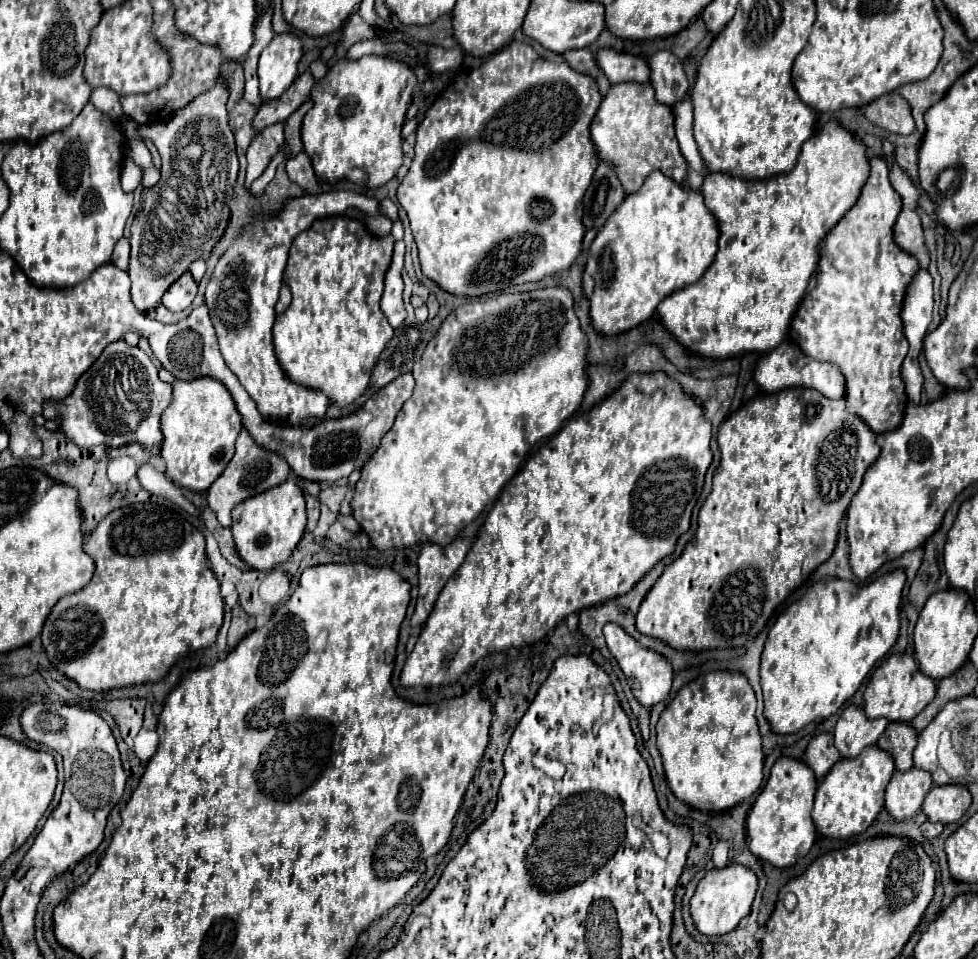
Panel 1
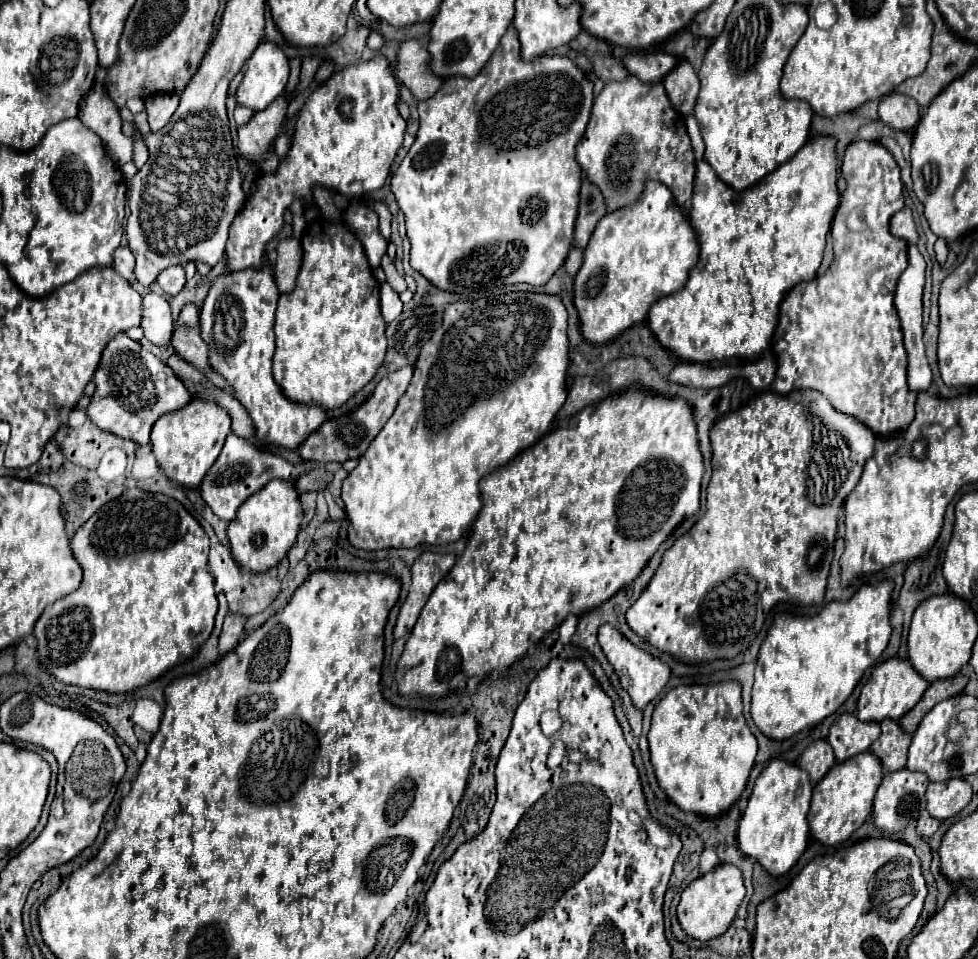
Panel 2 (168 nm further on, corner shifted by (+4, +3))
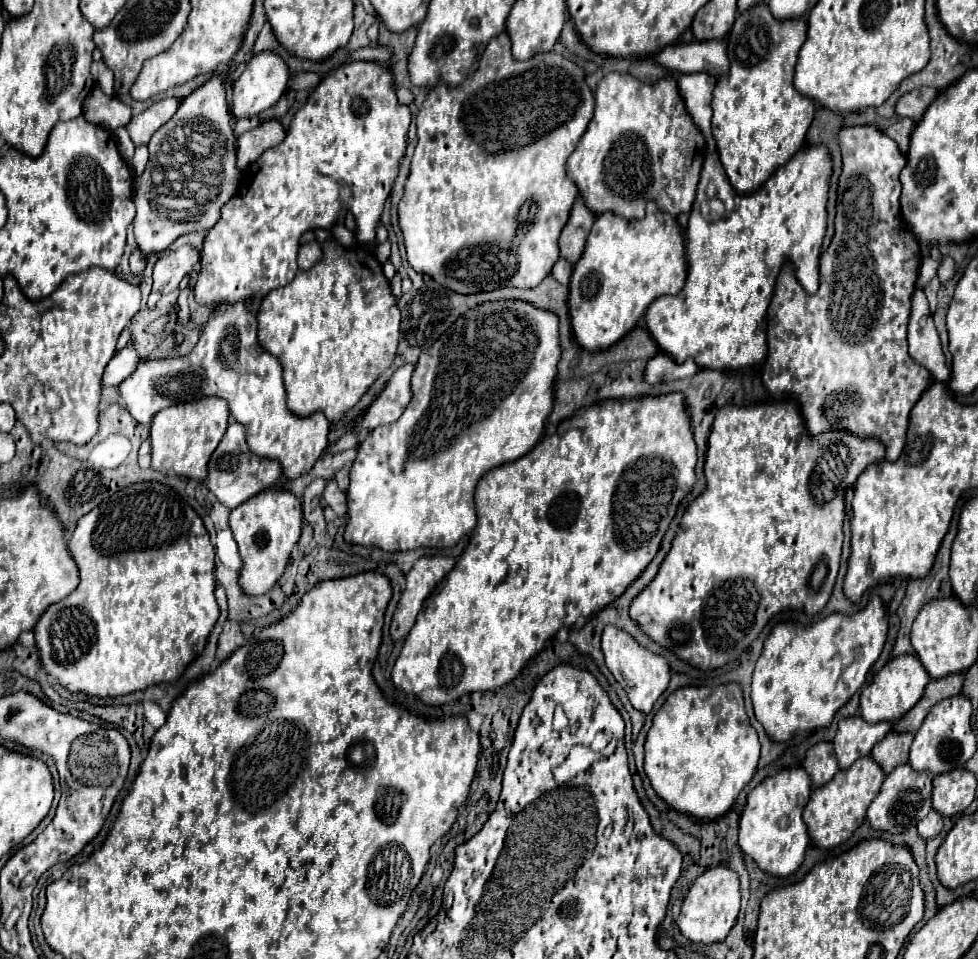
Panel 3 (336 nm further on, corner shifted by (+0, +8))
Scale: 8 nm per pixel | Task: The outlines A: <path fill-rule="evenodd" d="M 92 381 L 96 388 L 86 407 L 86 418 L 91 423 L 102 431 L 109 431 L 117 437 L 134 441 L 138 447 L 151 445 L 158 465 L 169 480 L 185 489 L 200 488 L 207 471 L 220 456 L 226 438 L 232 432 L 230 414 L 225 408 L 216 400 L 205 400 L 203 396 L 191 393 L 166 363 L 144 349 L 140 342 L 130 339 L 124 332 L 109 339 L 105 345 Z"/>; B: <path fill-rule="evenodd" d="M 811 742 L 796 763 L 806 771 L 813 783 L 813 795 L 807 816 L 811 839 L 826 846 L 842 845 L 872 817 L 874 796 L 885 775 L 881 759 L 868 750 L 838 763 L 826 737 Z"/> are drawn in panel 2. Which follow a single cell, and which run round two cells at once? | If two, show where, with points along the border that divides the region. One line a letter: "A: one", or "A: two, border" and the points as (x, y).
A: two, border (193, 393), (191, 399), (183, 406), (162, 414), (153, 423), (148, 441), (149, 444)
B: two, border (837, 762), (825, 774), (813, 786)

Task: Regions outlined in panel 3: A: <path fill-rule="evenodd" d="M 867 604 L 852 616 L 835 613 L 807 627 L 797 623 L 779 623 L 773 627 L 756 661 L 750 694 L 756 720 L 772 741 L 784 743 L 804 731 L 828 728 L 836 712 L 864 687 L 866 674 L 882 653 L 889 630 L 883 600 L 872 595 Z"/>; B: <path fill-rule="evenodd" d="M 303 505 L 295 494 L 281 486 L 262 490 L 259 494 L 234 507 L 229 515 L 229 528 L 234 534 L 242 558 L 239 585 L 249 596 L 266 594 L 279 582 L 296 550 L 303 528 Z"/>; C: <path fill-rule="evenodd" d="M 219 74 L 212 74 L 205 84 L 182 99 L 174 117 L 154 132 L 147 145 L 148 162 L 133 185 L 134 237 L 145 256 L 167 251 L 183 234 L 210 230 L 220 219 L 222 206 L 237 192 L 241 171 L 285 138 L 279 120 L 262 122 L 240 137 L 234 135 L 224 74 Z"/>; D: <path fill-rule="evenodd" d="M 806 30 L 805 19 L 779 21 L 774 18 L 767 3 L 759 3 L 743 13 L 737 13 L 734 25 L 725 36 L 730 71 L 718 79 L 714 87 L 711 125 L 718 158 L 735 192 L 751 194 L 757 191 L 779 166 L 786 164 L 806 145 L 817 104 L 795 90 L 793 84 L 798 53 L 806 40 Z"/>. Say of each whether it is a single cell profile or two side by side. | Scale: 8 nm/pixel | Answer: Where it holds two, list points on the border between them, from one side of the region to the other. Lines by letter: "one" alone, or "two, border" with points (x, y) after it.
A: one
B: one
C: two, border (237, 137), (235, 142), (235, 165), (241, 170)
D: one

